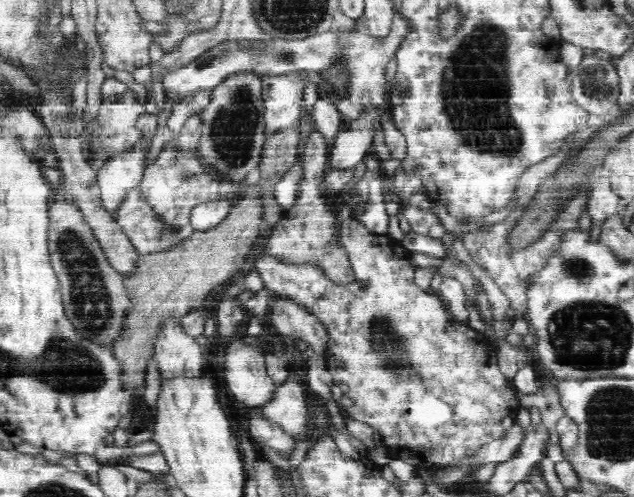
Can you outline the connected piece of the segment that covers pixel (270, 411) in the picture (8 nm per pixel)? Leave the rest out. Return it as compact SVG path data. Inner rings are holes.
M286 380L278 386L276 395L269 404L258 409L262 418L280 426L294 438L309 431L310 407L304 397L304 387L297 380Z

